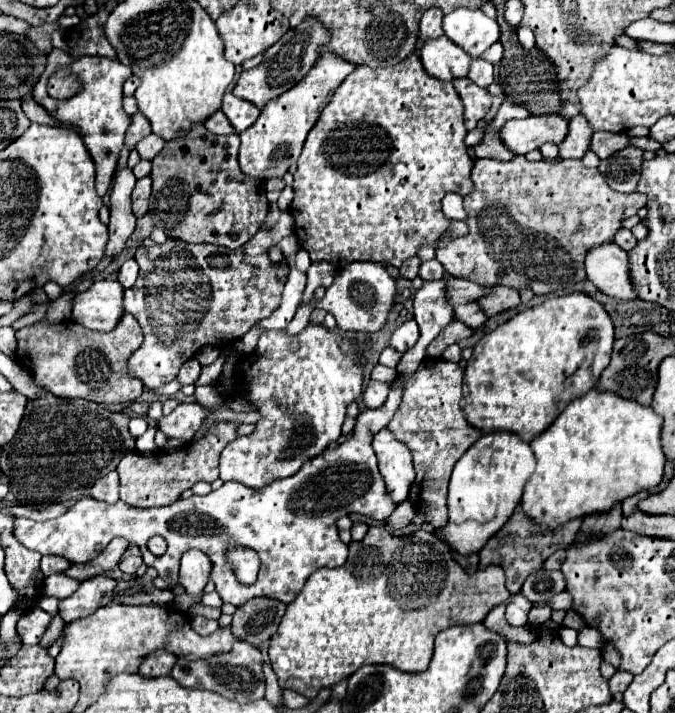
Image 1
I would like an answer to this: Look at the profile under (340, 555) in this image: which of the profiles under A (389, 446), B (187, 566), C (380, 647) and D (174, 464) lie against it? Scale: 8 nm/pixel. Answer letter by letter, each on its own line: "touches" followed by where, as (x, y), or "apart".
A: touches (378, 466)
B: touches (201, 552)
C: touches (317, 569)
D: touches (147, 507)

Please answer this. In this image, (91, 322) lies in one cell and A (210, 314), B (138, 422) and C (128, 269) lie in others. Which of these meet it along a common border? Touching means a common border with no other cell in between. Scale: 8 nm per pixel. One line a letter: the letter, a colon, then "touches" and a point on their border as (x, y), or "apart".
A: touches (122, 300)
B: apart
C: touches (120, 284)

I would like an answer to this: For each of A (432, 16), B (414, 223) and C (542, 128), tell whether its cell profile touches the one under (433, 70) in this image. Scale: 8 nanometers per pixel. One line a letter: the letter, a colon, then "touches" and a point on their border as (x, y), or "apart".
A: touches (434, 37)
B: touches (431, 75)
C: apart

